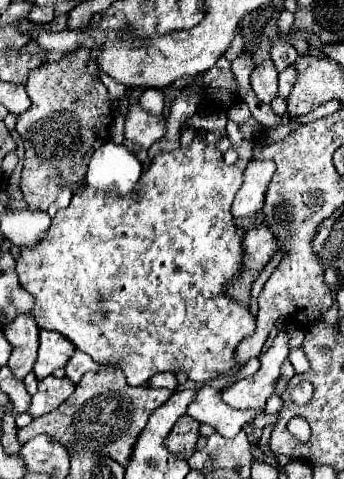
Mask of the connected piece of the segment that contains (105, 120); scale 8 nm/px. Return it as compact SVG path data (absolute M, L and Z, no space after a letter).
M80 47L56 63L42 63L28 75L26 91L32 105L18 117L16 131L26 149L20 189L34 211L46 211L64 187L74 191L86 177L90 155L110 139L114 111L108 89L86 67L90 57L92 51Z

